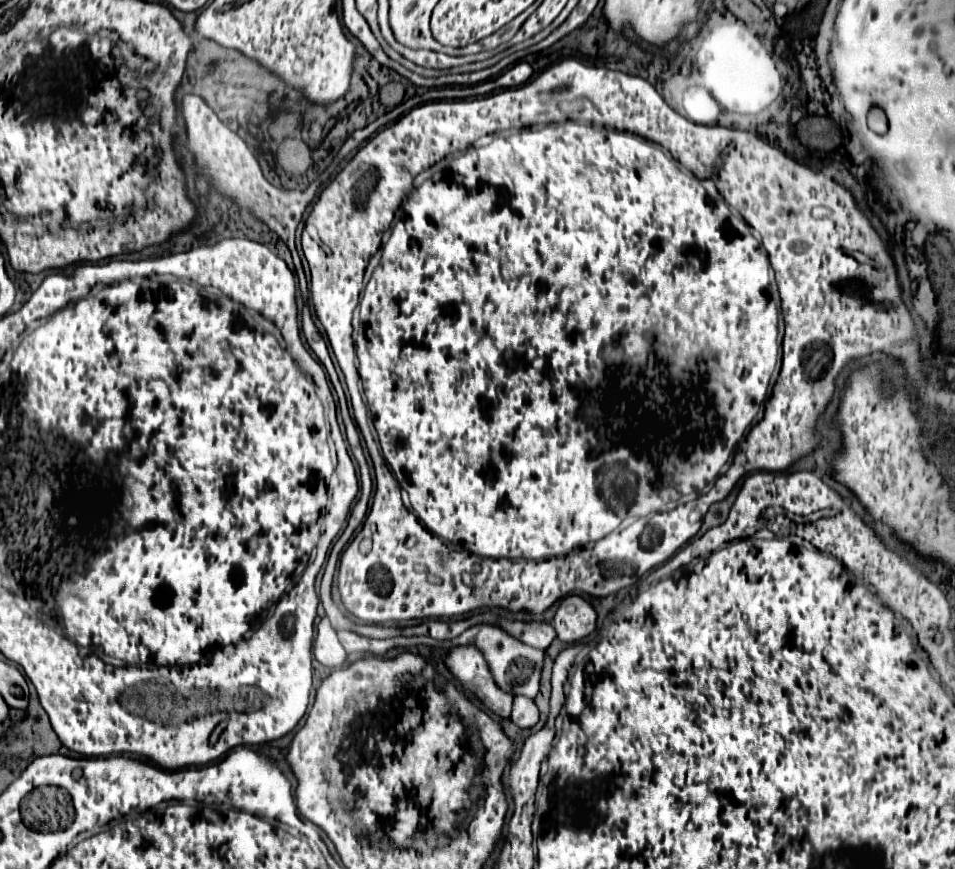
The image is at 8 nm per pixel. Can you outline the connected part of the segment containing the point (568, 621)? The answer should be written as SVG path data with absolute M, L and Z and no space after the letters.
M567 595L551 621L557 639L563 643L575 643L595 631L595 609L579 595Z

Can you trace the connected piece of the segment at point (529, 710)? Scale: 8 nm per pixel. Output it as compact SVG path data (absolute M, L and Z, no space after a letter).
M513 699L511 721L521 729L531 729L539 721L539 711L533 699Z

